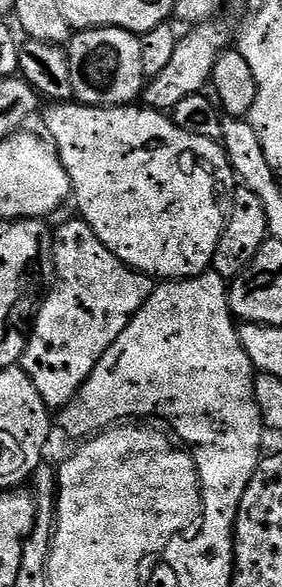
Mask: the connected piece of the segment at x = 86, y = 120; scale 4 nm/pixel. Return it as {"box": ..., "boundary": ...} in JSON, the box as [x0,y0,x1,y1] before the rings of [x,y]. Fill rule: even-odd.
{"box":[45,103,235,279],"boundary":[[[49,103],[45,109],[45,129],[48,140],[57,148],[59,159],[73,184],[72,200],[77,200],[80,220],[86,221],[103,242],[124,265],[136,269],[138,273],[147,273],[154,279],[188,279],[197,277],[212,266],[213,256],[219,239],[225,230],[225,221],[229,218],[229,209],[233,205],[235,178],[233,168],[225,154],[225,148],[211,139],[199,139],[199,135],[187,135],[164,112],[142,107],[140,104],[111,105],[98,107],[80,103]]]}

